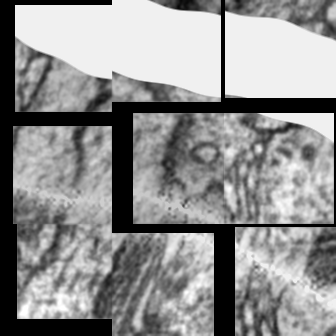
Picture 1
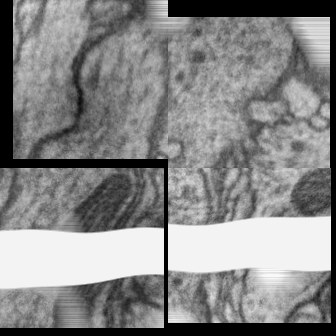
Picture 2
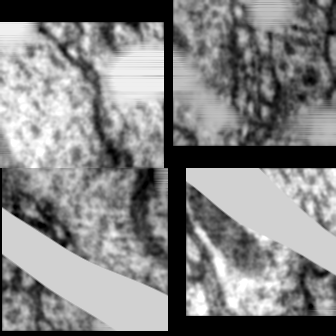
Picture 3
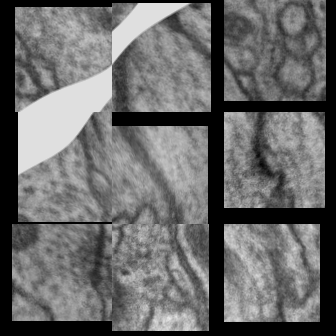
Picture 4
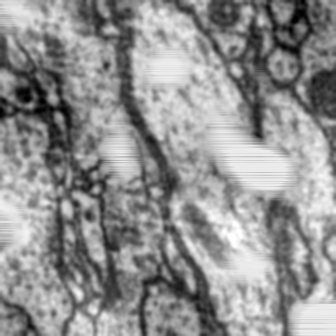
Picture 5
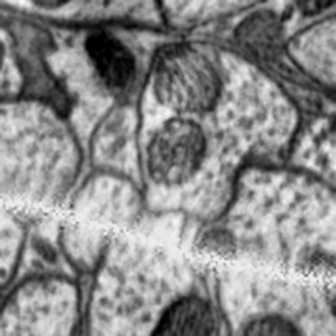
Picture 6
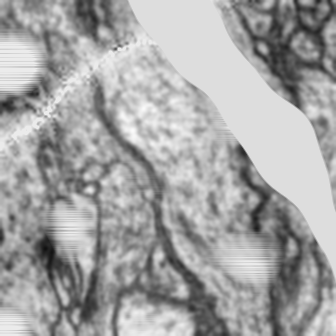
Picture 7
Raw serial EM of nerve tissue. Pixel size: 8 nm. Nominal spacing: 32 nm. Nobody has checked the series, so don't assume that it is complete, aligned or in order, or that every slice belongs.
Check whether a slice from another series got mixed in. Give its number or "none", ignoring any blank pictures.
6

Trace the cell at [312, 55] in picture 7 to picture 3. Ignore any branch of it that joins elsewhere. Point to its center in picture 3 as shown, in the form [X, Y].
[125, 40]

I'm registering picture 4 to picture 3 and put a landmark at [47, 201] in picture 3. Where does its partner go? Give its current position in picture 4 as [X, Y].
[33, 41]

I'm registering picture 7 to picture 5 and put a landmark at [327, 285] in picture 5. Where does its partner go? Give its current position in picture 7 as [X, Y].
[312, 290]

